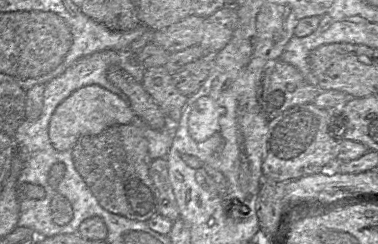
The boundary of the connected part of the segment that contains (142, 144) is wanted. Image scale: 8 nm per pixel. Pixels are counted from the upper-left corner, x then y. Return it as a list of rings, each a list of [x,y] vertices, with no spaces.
[[[141,124],[115,125],[97,135],[82,136],[71,151],[75,168],[104,209],[144,222],[158,213],[156,189],[149,174],[152,159]]]

